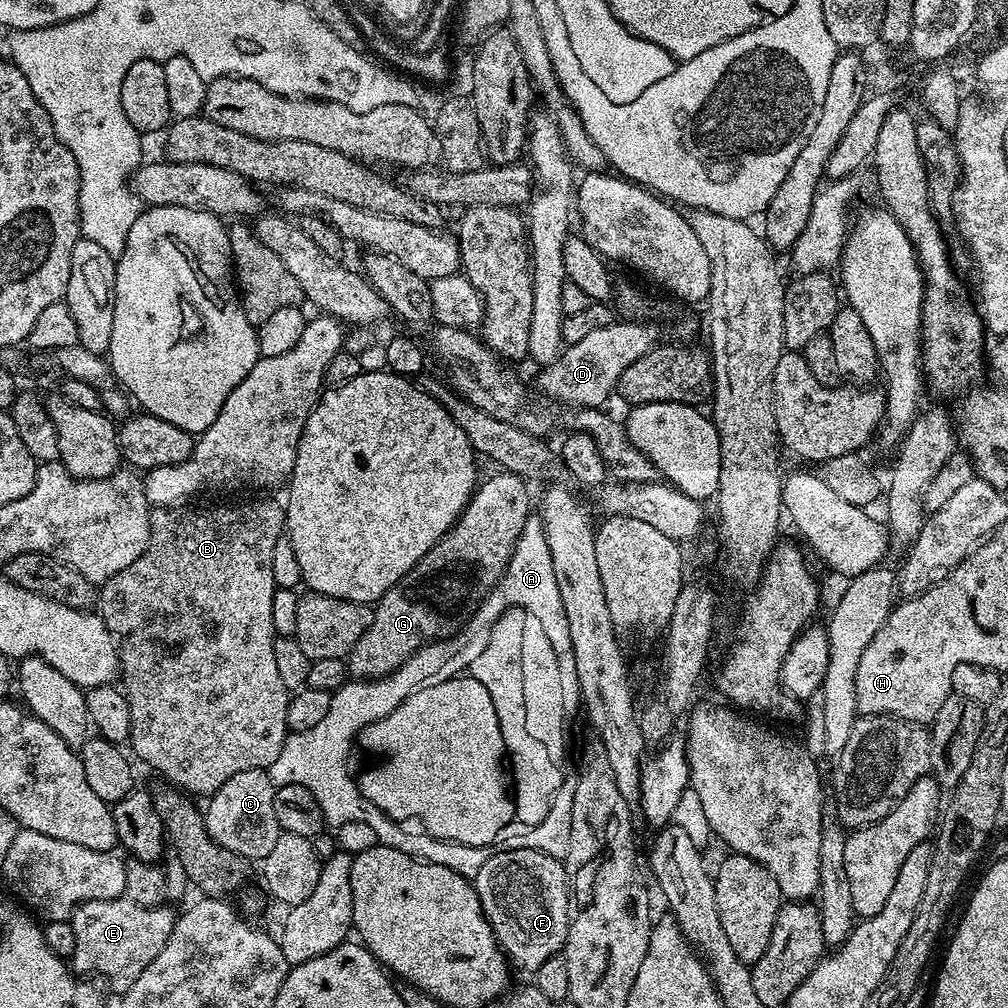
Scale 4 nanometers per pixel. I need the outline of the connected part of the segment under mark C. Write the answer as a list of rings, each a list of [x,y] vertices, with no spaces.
[[[262,768],[242,770],[242,774],[234,774],[230,782],[226,782],[217,792],[213,792],[207,801],[208,808],[203,809],[206,830],[218,846],[243,856],[249,862],[263,861],[270,850],[274,850],[274,842],[280,837],[280,823],[274,815],[274,794],[277,785],[272,783],[267,771]]]

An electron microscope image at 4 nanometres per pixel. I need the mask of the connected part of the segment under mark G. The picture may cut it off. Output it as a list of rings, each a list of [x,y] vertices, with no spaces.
[[[503,470],[497,473],[485,484],[484,481],[477,483],[464,513],[452,525],[451,532],[442,537],[393,588],[386,590],[381,600],[375,601],[372,610],[374,622],[370,622],[370,630],[366,630],[366,634],[362,634],[362,638],[358,638],[358,642],[354,642],[348,651],[346,663],[349,677],[381,680],[383,676],[388,676],[403,666],[420,647],[435,640],[447,640],[463,629],[480,603],[490,595],[492,588],[502,578],[515,550],[516,540],[529,520],[528,507],[534,504],[534,500],[528,497],[525,477]]]

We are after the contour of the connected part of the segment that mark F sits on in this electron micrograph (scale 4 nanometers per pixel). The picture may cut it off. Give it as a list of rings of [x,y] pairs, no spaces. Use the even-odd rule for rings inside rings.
[[[533,848],[506,850],[486,858],[474,877],[476,893],[484,911],[484,917],[490,922],[494,938],[500,949],[508,957],[513,969],[521,968],[528,974],[534,974],[546,958],[557,955],[563,949],[568,933],[568,875],[563,859],[539,852]]]

